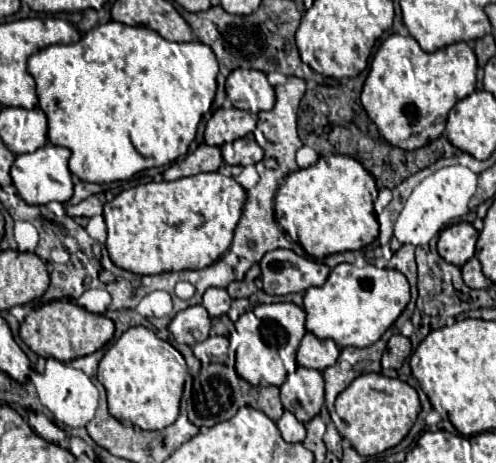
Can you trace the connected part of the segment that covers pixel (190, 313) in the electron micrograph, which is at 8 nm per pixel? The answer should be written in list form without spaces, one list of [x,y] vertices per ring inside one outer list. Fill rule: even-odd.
[[[189,306],[183,312],[175,314],[175,318],[169,324],[169,332],[173,334],[175,342],[193,346],[195,342],[201,342],[209,336],[211,330],[211,318],[203,306]]]

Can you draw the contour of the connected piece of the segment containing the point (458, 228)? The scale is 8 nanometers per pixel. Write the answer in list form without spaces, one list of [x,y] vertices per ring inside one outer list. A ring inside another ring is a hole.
[[[469,222],[451,224],[439,234],[437,250],[449,264],[463,266],[475,254],[477,234],[479,232]]]

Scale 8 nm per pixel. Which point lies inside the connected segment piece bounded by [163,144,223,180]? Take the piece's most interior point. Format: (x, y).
(206, 158)

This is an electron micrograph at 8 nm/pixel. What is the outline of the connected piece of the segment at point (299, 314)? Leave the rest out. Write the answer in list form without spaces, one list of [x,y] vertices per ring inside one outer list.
[[[275,302],[253,306],[235,322],[237,332],[243,336],[237,348],[237,372],[253,386],[281,386],[285,378],[298,365],[296,352],[305,330],[305,310],[293,302]]]

